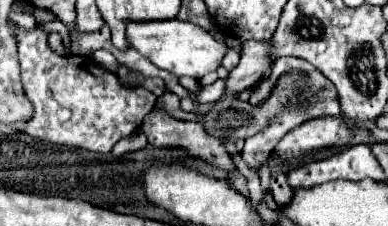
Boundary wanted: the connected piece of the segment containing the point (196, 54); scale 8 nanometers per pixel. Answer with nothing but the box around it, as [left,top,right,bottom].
[127,20,227,80]

